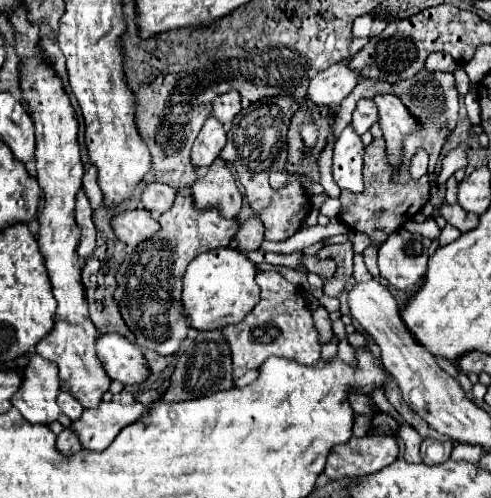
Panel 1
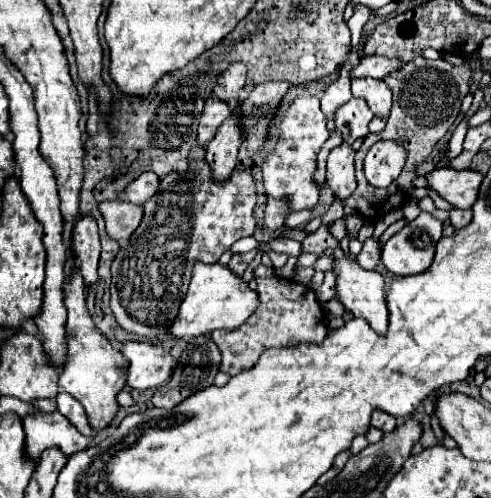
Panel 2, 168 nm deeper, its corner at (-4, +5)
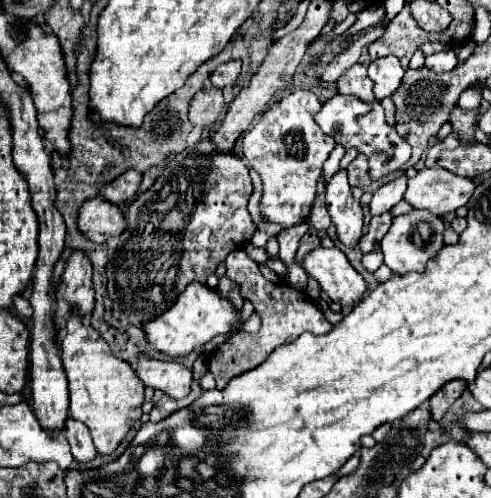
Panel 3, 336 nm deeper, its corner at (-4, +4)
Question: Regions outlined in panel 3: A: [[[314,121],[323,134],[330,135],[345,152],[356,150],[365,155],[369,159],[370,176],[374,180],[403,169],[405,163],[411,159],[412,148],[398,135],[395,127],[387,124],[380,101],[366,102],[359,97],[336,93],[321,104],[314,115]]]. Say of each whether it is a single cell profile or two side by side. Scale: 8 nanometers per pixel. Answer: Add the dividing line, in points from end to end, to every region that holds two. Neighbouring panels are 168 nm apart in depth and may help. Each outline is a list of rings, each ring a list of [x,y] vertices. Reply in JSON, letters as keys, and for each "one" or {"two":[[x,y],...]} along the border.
{"A":"one"}

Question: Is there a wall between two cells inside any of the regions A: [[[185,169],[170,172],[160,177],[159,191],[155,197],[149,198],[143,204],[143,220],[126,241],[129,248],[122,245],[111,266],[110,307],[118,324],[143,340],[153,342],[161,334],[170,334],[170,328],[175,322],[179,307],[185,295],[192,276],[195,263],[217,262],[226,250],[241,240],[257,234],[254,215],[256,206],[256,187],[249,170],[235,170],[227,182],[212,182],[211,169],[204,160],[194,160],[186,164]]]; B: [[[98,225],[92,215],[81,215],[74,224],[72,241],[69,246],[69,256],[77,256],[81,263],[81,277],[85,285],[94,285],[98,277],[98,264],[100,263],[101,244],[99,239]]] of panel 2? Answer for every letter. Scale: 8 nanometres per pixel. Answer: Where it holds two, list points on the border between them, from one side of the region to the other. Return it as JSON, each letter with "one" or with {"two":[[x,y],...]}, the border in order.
{"A":"one","B":"one"}

